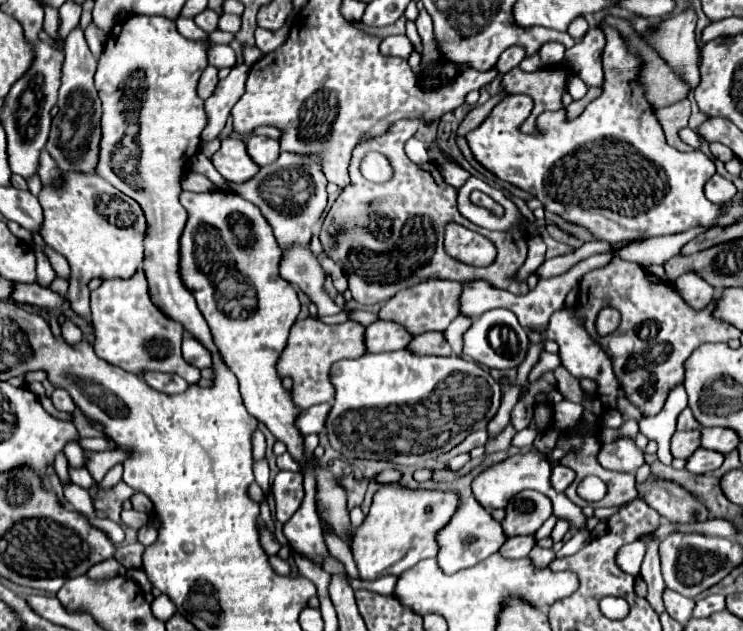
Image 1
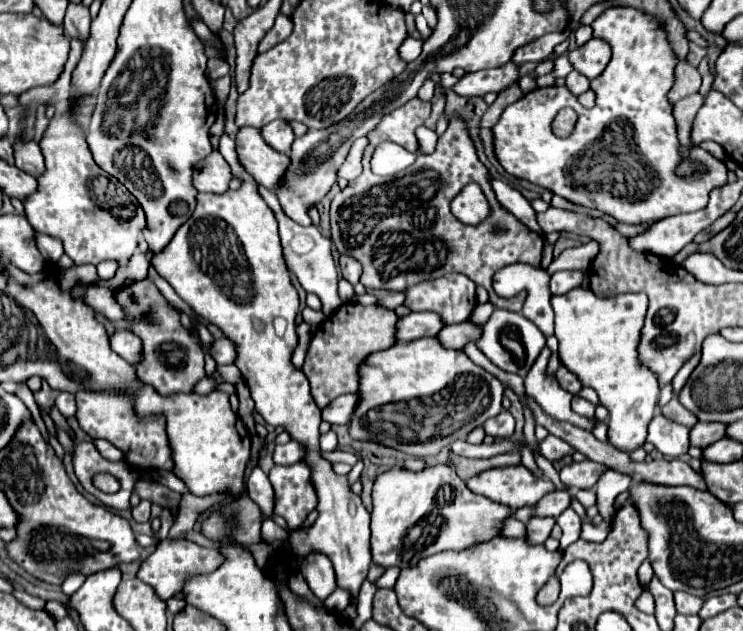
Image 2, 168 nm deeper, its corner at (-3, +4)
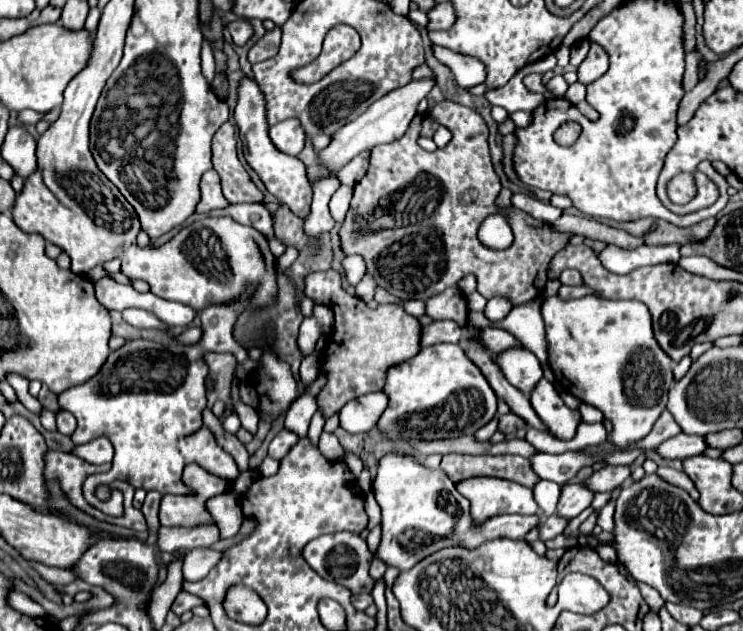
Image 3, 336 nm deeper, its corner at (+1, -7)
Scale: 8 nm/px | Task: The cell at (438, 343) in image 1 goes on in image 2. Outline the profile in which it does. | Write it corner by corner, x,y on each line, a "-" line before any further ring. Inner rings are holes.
464,320
460,324
450,324
444,326
444,332
438,334
440,342
446,348
464,348
468,342
478,342
478,338
482,336
482,326
474,324
472,320

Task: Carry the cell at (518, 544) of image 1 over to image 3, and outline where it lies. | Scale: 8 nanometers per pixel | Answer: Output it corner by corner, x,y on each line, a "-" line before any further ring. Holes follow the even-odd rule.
552,515
552,517
546,517
542,519
542,525
540,525
540,541
548,541
548,539
554,539
558,537
564,527
566,527
566,519
558,517
558,515

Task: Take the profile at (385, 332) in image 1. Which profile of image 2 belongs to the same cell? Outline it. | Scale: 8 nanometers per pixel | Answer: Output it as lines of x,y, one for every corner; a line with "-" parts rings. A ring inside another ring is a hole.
410,312
398,320
398,342
438,336
444,326
444,320
436,312

